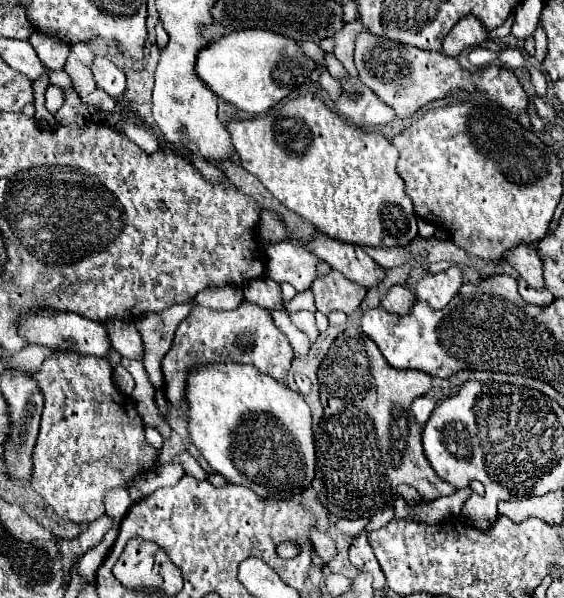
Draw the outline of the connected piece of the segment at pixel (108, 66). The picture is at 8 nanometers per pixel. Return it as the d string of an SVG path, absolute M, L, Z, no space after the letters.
M96 56L96 62L94 62L92 70L96 74L96 84L102 90L106 90L112 98L122 96L124 86L126 86L126 78L124 78L124 72L116 64L112 64L104 56Z

